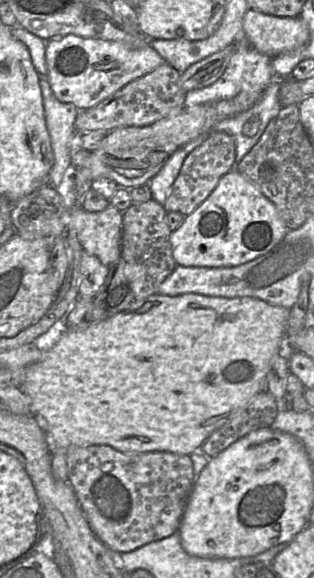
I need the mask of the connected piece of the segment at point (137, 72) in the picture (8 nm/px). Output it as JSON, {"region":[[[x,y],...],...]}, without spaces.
{"region":[[[68,34],[46,45],[48,80],[52,91],[59,101],[73,104],[79,112],[93,108],[165,62],[149,43],[132,46],[125,42]]]}

